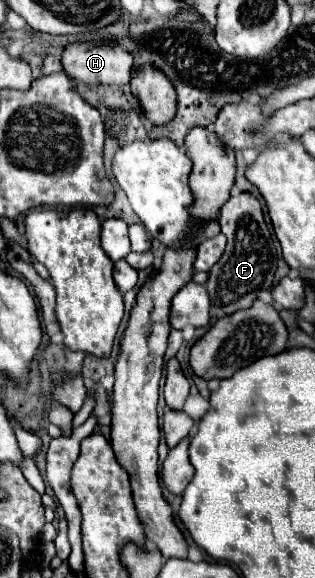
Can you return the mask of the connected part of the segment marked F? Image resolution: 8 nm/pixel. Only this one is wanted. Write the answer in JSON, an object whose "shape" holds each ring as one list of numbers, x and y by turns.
{"shape":[[246,192,234,194,222,206,218,222,220,222,222,234,228,238,228,244,226,244,222,258,208,272,206,288,210,294,214,314,226,316,226,314,234,314,242,308,248,308,260,296,262,290,272,288,278,256,276,256,276,246,270,238,270,232,264,224,262,206,254,196,250,196]]}

